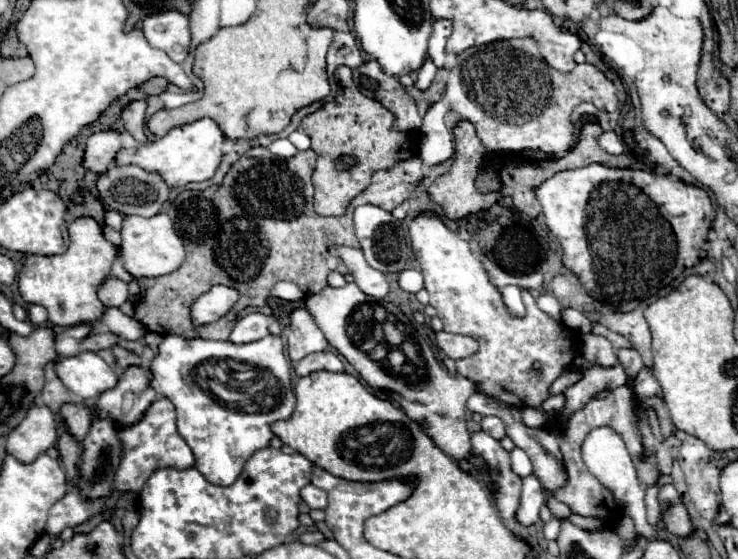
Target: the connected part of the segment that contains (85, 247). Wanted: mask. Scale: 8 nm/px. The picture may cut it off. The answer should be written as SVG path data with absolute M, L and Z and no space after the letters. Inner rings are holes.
M77 218L69 224L71 244L61 256L27 256L19 272L19 294L27 304L45 306L49 322L55 326L75 326L97 322L105 306L97 298L101 282L109 276L117 248L109 244L101 226L93 218Z

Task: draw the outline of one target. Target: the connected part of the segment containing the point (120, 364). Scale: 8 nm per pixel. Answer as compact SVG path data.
M113 346L111 350L113 350L115 358L117 358L117 372L123 372L129 366L141 366L141 358L127 352L127 350L123 350L121 346Z

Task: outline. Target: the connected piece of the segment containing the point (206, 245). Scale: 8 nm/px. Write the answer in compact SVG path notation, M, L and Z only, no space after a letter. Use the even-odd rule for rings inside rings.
M257 146L231 166L219 186L211 186L201 192L181 192L173 200L169 216L177 224L185 244L195 246L195 252L189 252L179 270L167 276L139 280L141 292L135 302L135 320L139 320L149 332L157 332L161 336L191 336L195 328L191 328L187 308L195 296L201 296L213 284L231 284L241 292L235 312L241 312L247 306L265 306L269 290L275 284L273 272L283 272L283 280L297 284L307 296L321 292L327 286L329 272L347 274L347 266L339 258L331 256L327 248L331 244L359 246L353 232L353 210L359 204L375 204L391 212L411 196L423 178L423 162L419 156L401 160L393 168L373 172L369 188L353 198L343 216L319 216L313 210L311 194L311 172L315 168L315 160L317 154L311 148L297 152L291 160L283 160L273 156L269 148ZM205 204L211 208L205 210ZM233 236L237 238L235 242L231 240Z

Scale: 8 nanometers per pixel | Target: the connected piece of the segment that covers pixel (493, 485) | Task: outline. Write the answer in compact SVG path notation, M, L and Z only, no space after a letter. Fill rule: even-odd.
M479 430L479 432L473 432L471 434L471 454L473 456L479 456L485 460L487 464L487 470L479 470L471 464L471 460L459 460L459 468L471 476L475 476L481 484L489 486L493 492L491 492L491 500L493 504L497 506L497 512L501 518L513 518L515 512L517 512L517 506L519 506L519 494L521 494L521 478L511 470L511 460L509 460L509 452L505 452L499 444L499 440L491 438L487 432Z

